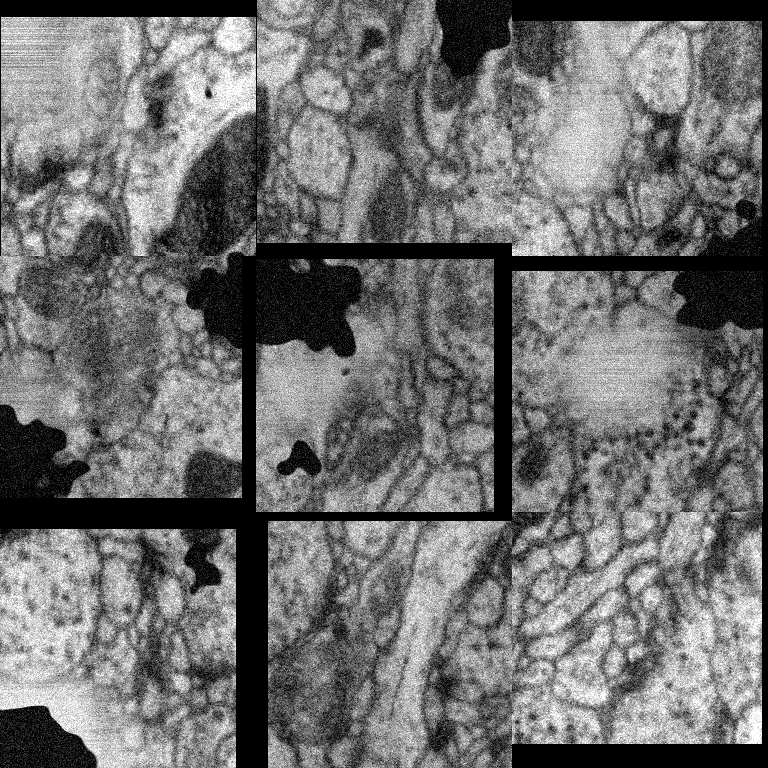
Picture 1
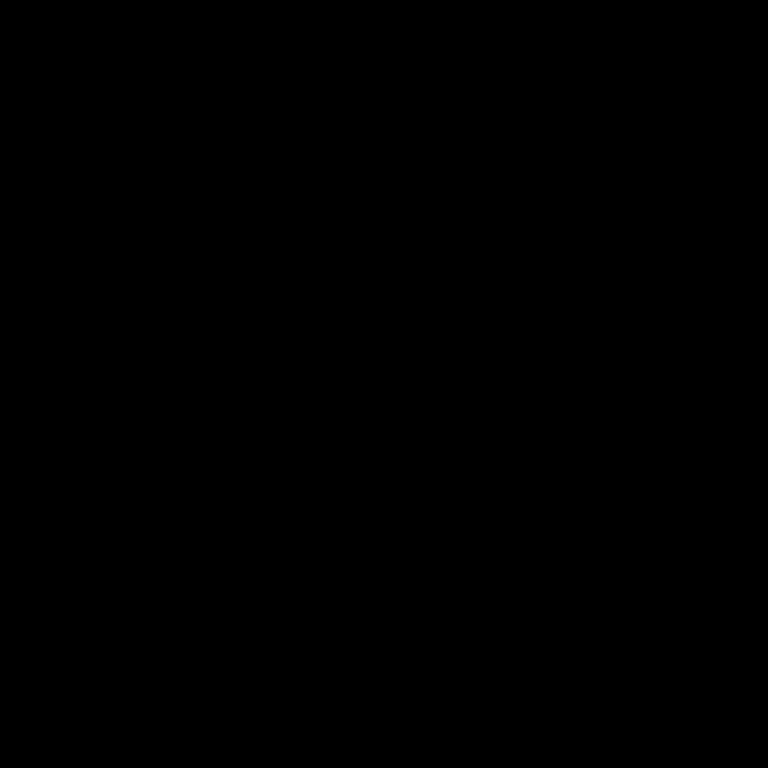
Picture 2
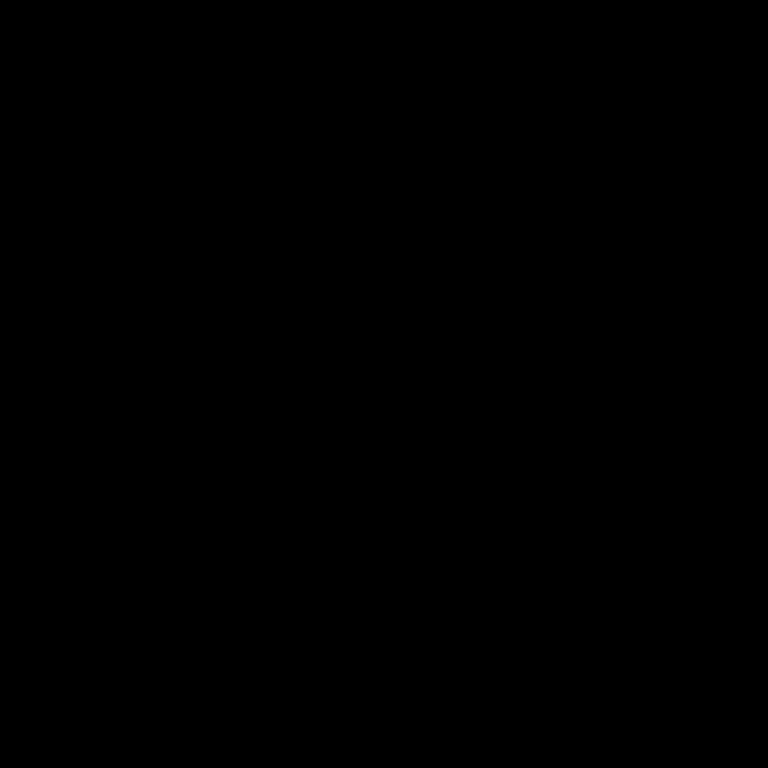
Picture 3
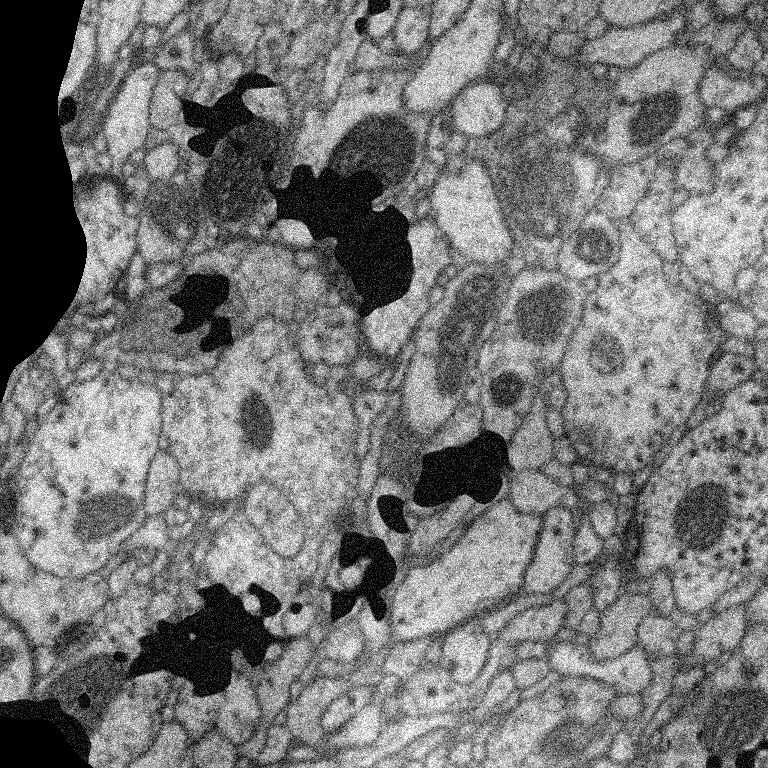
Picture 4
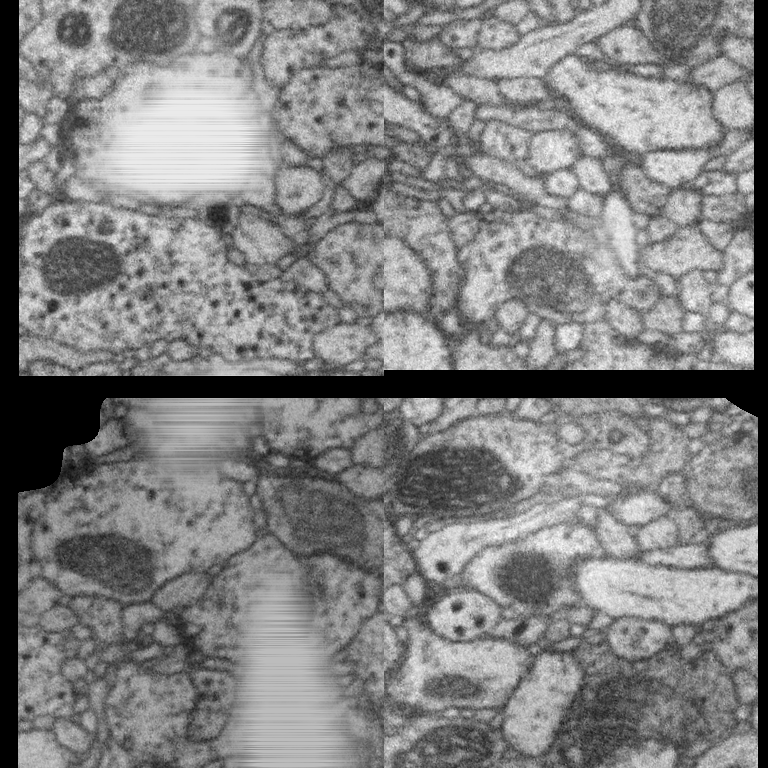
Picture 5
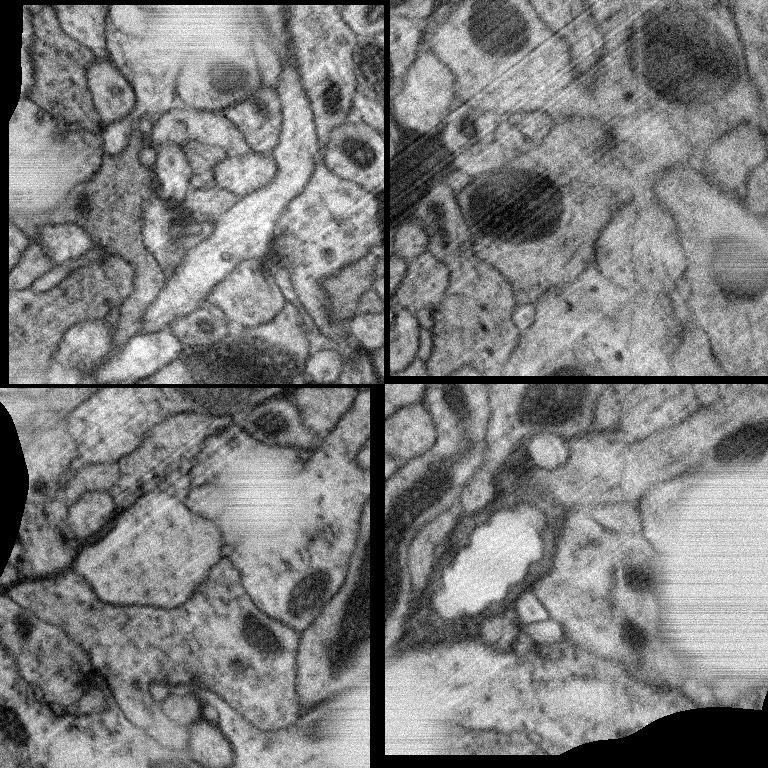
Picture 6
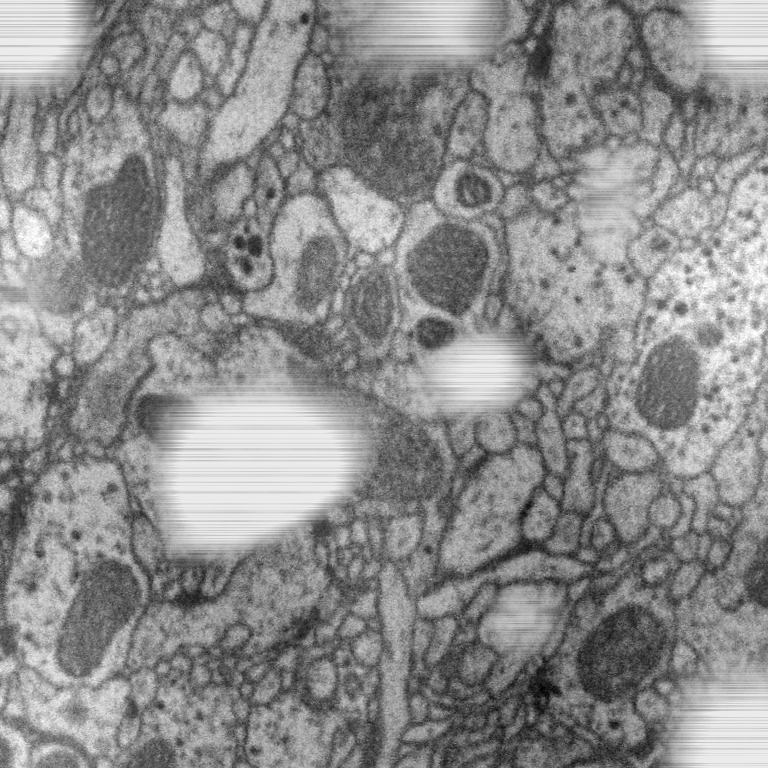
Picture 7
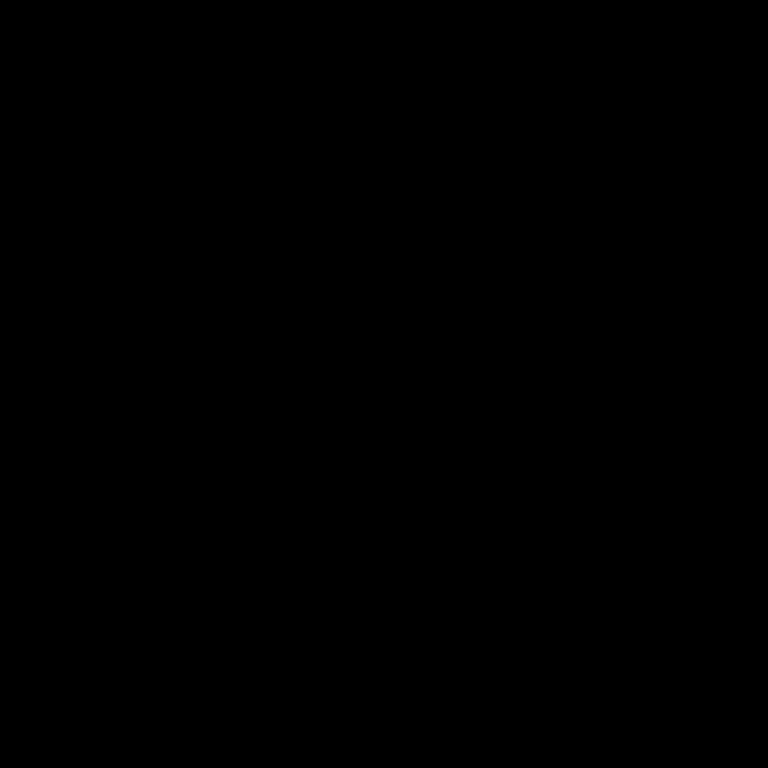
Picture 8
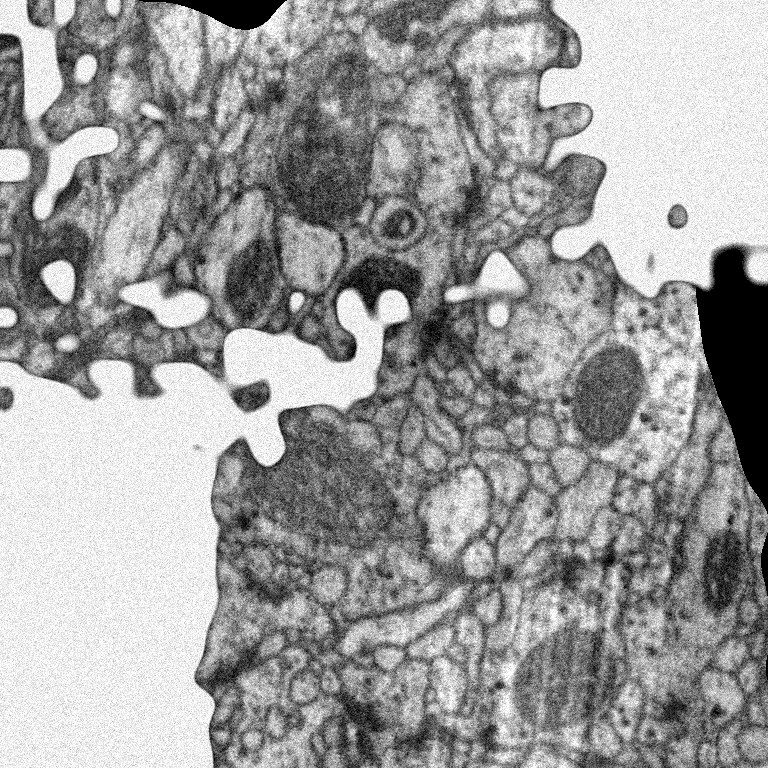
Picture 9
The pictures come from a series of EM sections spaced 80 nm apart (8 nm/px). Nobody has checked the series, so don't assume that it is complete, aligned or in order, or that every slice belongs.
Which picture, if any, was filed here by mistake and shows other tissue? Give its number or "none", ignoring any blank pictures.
6

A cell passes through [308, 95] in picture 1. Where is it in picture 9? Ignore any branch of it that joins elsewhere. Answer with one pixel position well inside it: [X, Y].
[231, 96]

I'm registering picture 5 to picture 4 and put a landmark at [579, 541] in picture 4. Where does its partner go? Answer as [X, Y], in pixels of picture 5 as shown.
[719, 171]

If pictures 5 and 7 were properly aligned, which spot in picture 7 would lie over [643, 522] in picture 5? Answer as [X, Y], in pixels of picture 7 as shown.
[200, 58]

